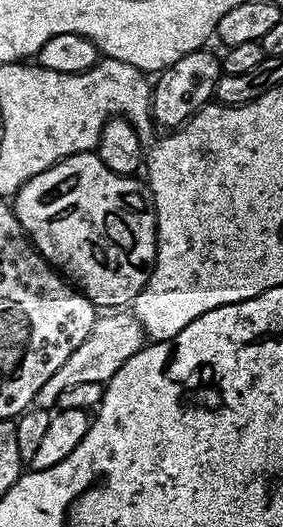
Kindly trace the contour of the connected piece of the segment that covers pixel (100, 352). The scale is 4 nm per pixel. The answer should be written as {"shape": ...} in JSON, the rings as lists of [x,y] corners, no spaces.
{"shape":[[[110,311],[102,316],[95,320],[90,337],[84,339],[84,343],[80,343],[80,347],[76,347],[76,351],[72,351],[68,359],[64,359],[64,367],[60,367],[60,371],[56,371],[56,375],[52,375],[48,383],[44,383],[40,391],[36,391],[34,405],[37,408],[53,410],[59,404],[57,401],[77,385],[101,386],[110,381],[112,375],[116,375],[116,371],[120,371],[120,367],[124,367],[124,363],[128,363],[128,359],[132,359],[132,355],[136,355],[136,351],[142,349],[144,344],[142,325],[135,320],[133,312]]]}

